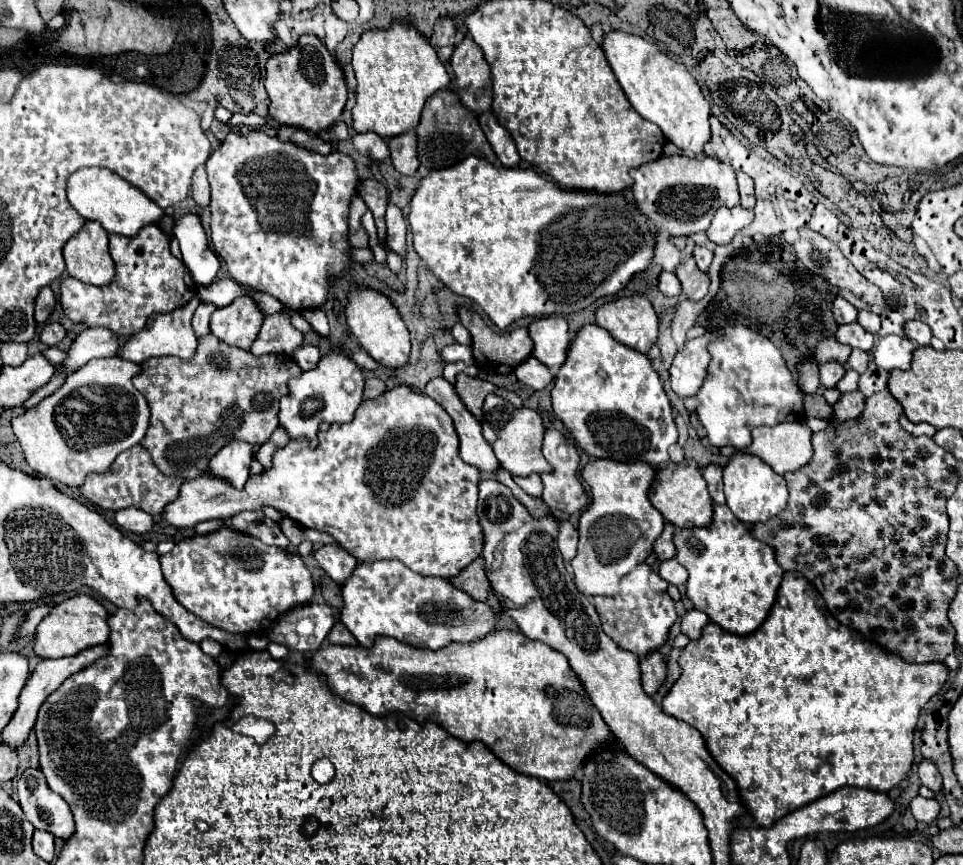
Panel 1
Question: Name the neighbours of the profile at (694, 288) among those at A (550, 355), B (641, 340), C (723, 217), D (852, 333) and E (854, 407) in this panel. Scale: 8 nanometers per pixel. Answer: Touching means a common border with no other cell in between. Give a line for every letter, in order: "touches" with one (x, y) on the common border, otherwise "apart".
A: apart
B: apart
C: apart
D: apart
E: apart

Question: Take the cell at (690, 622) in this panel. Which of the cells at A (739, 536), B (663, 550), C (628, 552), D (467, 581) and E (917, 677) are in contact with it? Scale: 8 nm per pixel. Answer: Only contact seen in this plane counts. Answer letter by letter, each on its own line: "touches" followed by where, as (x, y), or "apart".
A: touches (703, 612)
B: apart
C: apart
D: apart
E: touches (701, 633)

